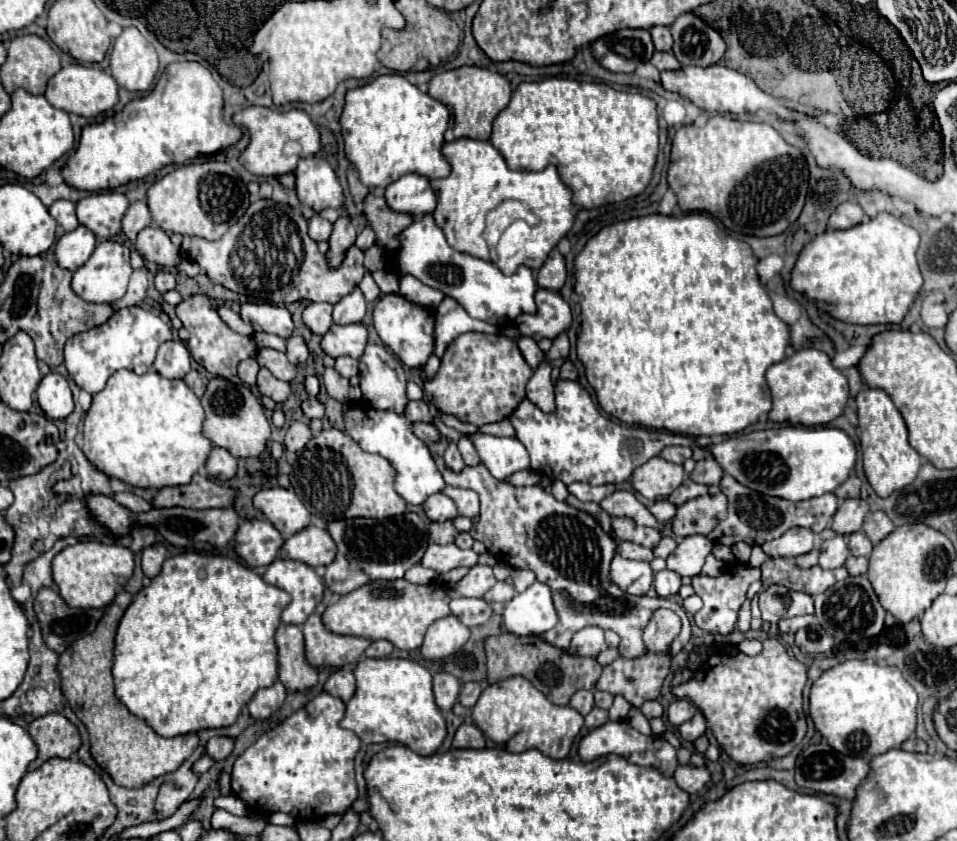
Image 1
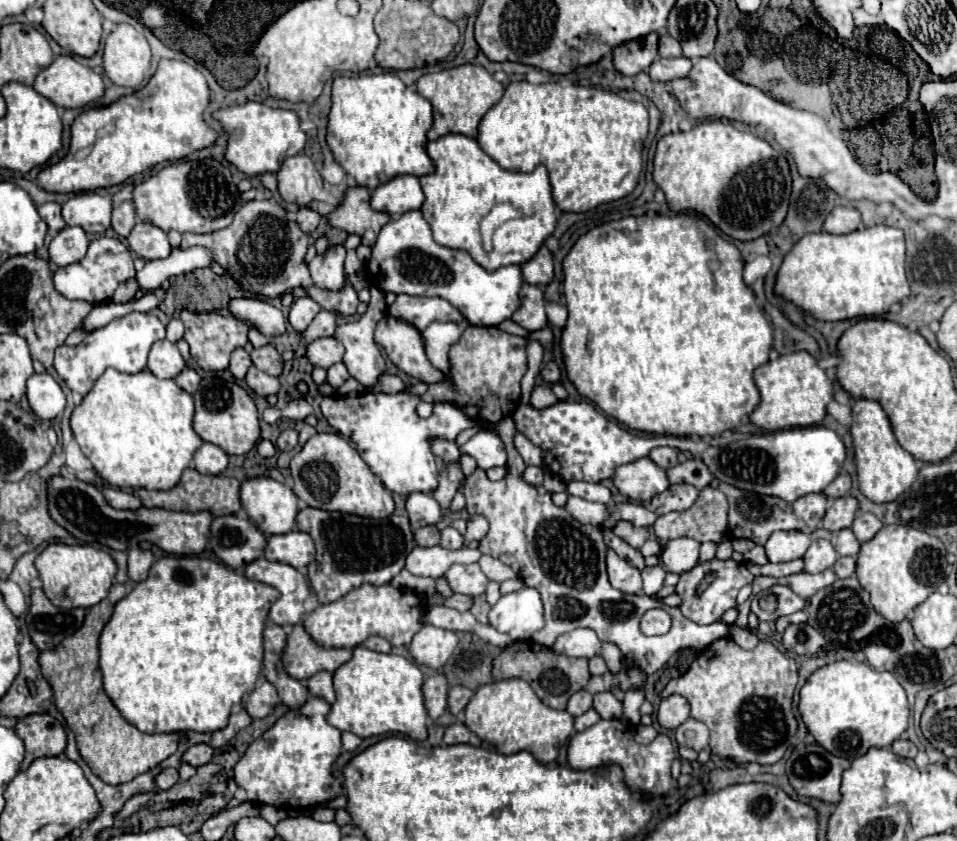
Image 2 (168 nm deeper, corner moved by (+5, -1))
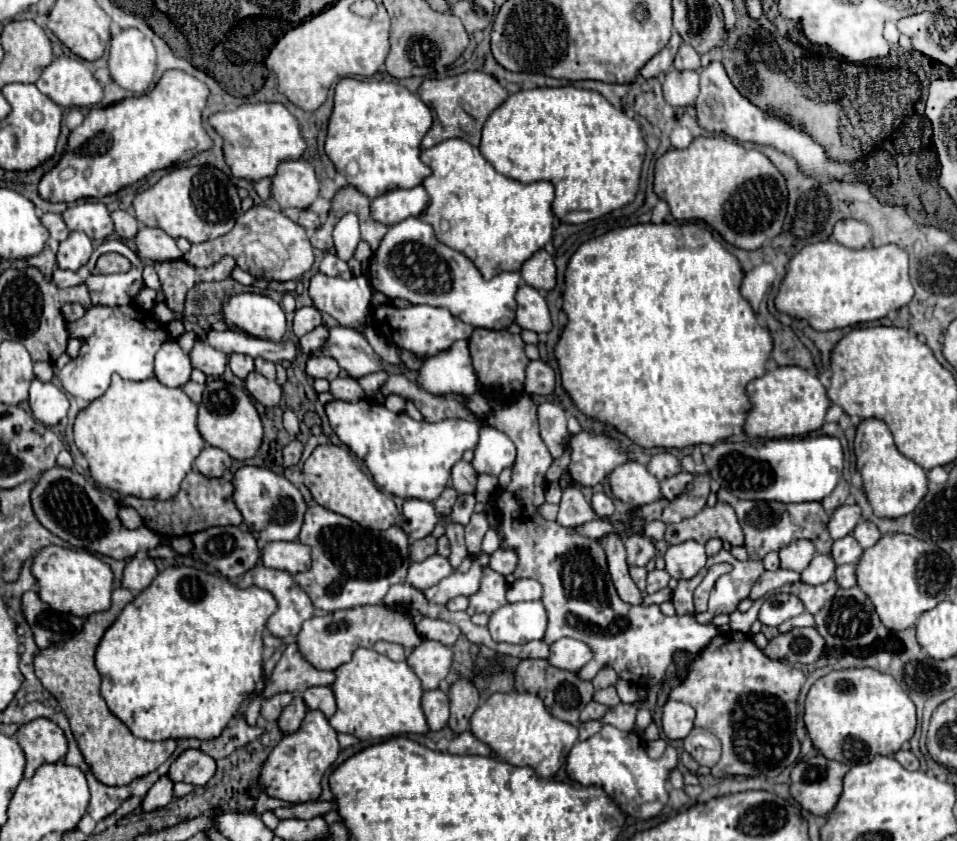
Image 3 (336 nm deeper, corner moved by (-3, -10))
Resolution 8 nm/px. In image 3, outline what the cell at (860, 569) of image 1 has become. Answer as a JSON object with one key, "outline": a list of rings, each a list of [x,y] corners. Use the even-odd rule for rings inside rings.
{"outline":[[[842,564],[836,568],[836,582],[840,588],[852,588],[856,586],[856,566],[854,564]]]}

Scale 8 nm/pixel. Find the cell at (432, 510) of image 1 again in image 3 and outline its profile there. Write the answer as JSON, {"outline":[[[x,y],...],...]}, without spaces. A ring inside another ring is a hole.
{"outline":[[[406,500],[404,512],[402,512],[402,530],[408,534],[408,538],[420,540],[424,536],[430,536],[434,526],[438,524],[438,516],[432,502],[424,500]]]}

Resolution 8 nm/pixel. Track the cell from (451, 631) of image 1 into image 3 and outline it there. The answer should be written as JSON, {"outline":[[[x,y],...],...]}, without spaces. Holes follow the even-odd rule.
{"outline":[[[422,640],[422,644],[412,650],[406,662],[422,680],[422,688],[432,690],[438,688],[440,682],[448,676],[452,656],[454,652],[450,646],[444,646],[434,640]]]}

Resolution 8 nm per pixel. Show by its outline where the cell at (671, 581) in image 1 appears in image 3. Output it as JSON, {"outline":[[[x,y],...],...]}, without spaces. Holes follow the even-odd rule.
{"outline":[[[652,570],[652,572],[648,572],[646,592],[648,592],[648,594],[654,594],[654,592],[666,588],[666,586],[668,586],[668,580],[670,580],[670,576],[668,576],[666,570]]]}

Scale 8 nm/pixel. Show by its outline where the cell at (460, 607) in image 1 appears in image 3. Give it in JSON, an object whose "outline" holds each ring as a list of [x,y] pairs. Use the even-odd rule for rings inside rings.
{"outline":[[[424,616],[416,624],[416,630],[418,630],[418,634],[422,638],[436,640],[436,642],[442,642],[446,646],[452,646],[460,638],[460,634],[462,634],[456,624],[450,624],[450,622],[438,620],[438,618],[428,618],[428,616]]]}

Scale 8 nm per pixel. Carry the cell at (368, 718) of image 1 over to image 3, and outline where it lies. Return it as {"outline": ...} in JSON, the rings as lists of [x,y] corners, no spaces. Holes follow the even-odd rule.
{"outline":[[[358,648],[354,652],[354,658],[348,664],[342,664],[340,668],[336,668],[336,680],[332,684],[332,692],[336,696],[338,710],[330,718],[330,726],[336,732],[352,734],[358,740],[386,740],[398,734],[426,734],[428,732],[428,722],[420,704],[422,692],[424,692],[422,682],[406,662],[394,662],[388,656],[378,654],[376,650]]]}

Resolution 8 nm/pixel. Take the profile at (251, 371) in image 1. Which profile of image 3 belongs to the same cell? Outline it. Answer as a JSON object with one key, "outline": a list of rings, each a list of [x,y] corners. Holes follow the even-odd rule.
{"outline":[[[230,354],[230,370],[234,376],[244,380],[254,370],[254,358],[248,354]]]}

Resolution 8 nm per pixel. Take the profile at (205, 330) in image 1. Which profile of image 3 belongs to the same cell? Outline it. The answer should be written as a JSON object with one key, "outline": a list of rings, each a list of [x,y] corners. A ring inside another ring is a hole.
{"outline":[[[200,334],[190,352],[190,362],[194,368],[202,370],[206,376],[222,376],[228,366],[228,354],[210,346],[206,342],[206,334]]]}

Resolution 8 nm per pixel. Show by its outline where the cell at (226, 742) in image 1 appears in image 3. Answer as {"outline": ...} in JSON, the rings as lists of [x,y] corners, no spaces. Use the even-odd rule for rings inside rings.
{"outline":[[[186,750],[172,762],[168,778],[172,782],[188,782],[204,786],[214,776],[214,770],[216,762],[208,754],[200,750]]]}

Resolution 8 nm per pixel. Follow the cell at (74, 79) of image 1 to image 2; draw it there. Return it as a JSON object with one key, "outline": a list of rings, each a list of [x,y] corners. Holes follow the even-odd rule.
{"outline":[[[70,55],[54,57],[54,61],[36,75],[32,87],[64,109],[84,107],[104,95],[102,77]]]}

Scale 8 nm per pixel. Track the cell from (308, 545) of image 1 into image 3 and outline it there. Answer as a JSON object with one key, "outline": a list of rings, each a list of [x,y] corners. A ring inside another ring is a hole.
{"outline":[[[270,542],[262,550],[262,562],[266,568],[286,570],[290,574],[306,572],[312,564],[312,550],[306,544],[294,542]]]}

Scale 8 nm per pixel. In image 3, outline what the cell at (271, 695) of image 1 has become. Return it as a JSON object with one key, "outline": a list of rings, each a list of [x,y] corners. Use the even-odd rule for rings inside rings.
{"outline":[[[276,694],[276,696],[270,696],[270,698],[264,698],[262,700],[262,710],[260,710],[260,716],[266,720],[266,722],[276,722],[282,714],[282,708],[288,706],[292,700],[292,694]]]}

